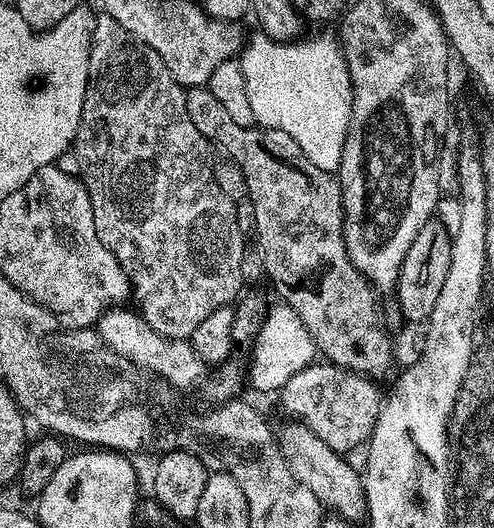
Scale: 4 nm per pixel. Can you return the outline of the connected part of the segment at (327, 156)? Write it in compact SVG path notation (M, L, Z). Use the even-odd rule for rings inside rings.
M262 35L256 37L256 41L251 45L251 57L255 61L242 62L245 92L249 95L249 104L253 109L256 124L265 129L285 131L318 169L332 175L338 174L353 103L351 76L345 63L342 44L334 36L311 37L308 41L275 41Z

